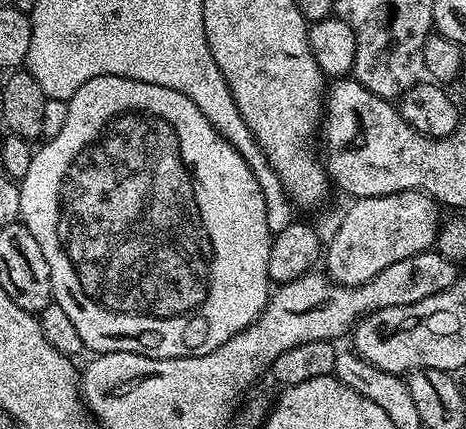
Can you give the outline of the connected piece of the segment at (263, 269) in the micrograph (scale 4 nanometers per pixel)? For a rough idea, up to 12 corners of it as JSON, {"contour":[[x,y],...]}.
{"contour":[[81,84],[19,182],[91,352],[269,301],[255,173],[187,94]]}

